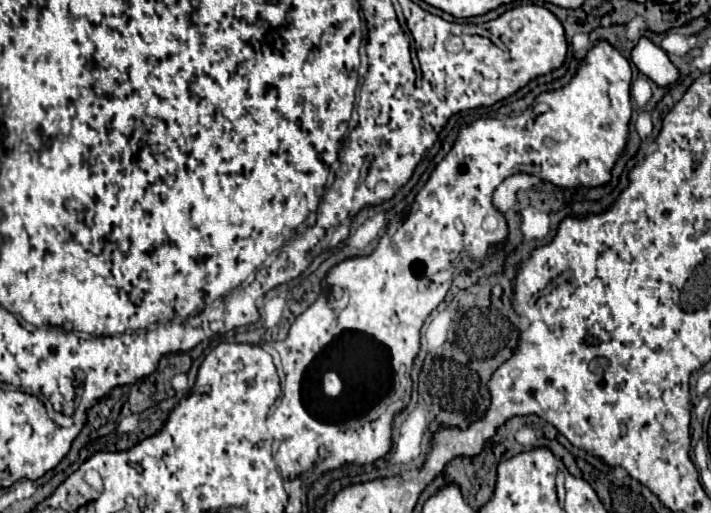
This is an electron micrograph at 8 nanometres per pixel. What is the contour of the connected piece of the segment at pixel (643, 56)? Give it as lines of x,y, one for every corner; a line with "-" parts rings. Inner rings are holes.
648,37
638,39
630,57
632,63
638,67
638,71
644,73
654,83
658,83
660,87
668,87
678,79
678,69
672,65
668,55

